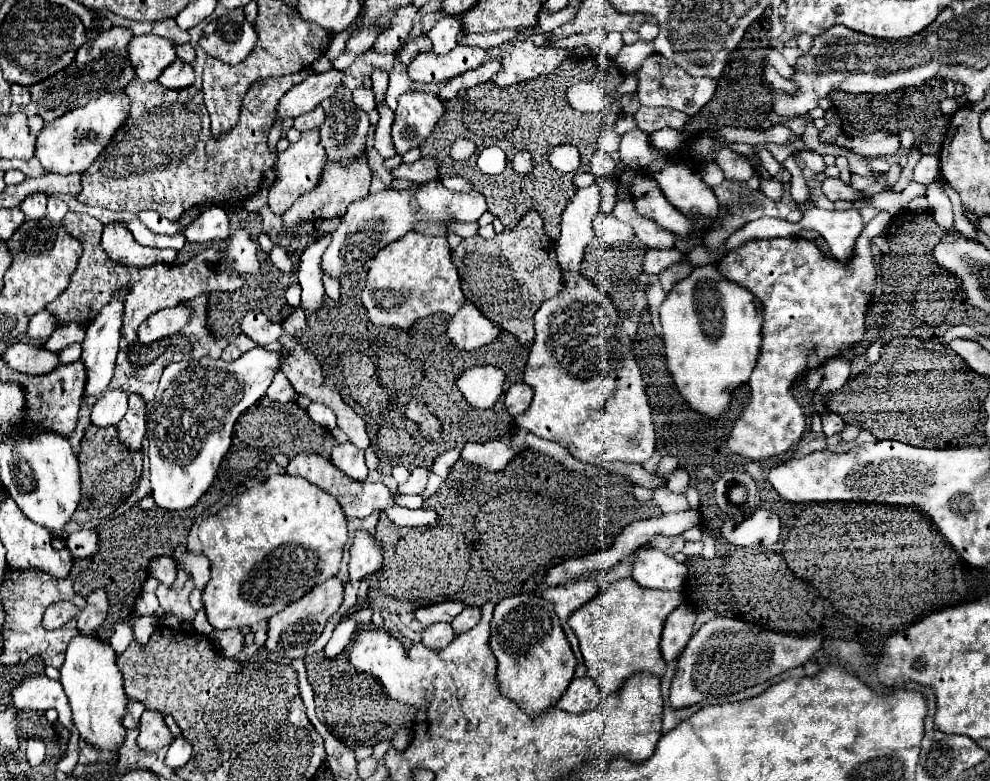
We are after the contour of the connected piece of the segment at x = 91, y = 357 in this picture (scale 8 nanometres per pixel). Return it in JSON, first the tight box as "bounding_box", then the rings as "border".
{"bounding_box":[82,289,130,395],"border":[[[118,289],[120,293],[112,295],[110,303],[106,303],[98,315],[94,317],[94,321],[90,321],[88,329],[86,329],[86,339],[82,343],[84,351],[82,351],[82,363],[86,365],[86,373],[88,373],[88,383],[86,383],[86,393],[84,395],[100,395],[106,391],[112,373],[114,373],[114,363],[116,363],[116,355],[118,355],[118,343],[120,343],[120,327],[122,327],[122,297],[126,297],[126,293],[130,293],[130,289]]]}

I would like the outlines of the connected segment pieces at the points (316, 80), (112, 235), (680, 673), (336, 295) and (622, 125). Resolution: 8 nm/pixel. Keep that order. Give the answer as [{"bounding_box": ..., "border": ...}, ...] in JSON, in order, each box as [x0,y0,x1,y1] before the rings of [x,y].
[{"bounding_box":[276,69,342,121],"border":[[[330,69],[326,73],[314,73],[306,81],[294,85],[276,105],[276,121],[296,119],[302,113],[316,109],[326,97],[334,93],[334,89],[342,83],[342,73]]]},{"bounding_box":[102,223,178,267],"border":[[[114,223],[104,227],[102,247],[112,261],[122,263],[122,265],[134,265],[134,267],[146,267],[158,261],[174,263],[176,253],[178,253],[176,249],[144,247],[132,237],[128,229],[124,229],[122,225],[114,225]]]},{"bounding_box":[670,617,822,709],"border":[[[716,617],[692,635],[686,649],[678,657],[676,675],[670,685],[670,705],[672,709],[684,709],[704,699],[716,699],[764,683],[770,677],[804,665],[814,651],[820,649],[820,645],[822,637],[774,633],[742,619]]]},{"bounding_box":[322,273,340,299],"border":[[[324,273],[322,275],[322,281],[324,281],[324,289],[326,289],[326,295],[330,297],[330,299],[340,299],[340,285],[338,285],[338,281],[336,279],[332,279],[332,277],[328,277],[328,273]]]},{"bounding_box":[616,113,636,135],"border":[[[622,113],[622,115],[618,117],[618,121],[616,121],[616,131],[618,131],[618,135],[622,135],[622,133],[626,133],[626,131],[630,131],[630,129],[636,129],[634,115]]]}]

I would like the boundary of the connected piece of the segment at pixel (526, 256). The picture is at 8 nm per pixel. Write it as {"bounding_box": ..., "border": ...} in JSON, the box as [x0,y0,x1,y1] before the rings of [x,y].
{"bounding_box":[452,213,564,345],"border":[[[526,213],[514,229],[494,235],[492,239],[482,239],[480,235],[462,239],[462,243],[452,249],[452,263],[460,273],[466,301],[476,305],[480,313],[498,323],[498,327],[514,333],[520,345],[526,345],[534,339],[534,311],[544,299],[554,297],[554,293],[564,287],[554,252],[540,215]]]}

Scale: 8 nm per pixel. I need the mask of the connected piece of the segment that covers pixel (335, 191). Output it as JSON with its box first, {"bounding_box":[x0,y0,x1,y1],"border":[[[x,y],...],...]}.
{"bounding_box":[282,155,372,227],"border":[[[366,155],[356,157],[354,163],[350,163],[350,165],[342,165],[342,163],[336,163],[336,161],[326,159],[324,171],[322,171],[322,181],[318,181],[318,185],[316,185],[310,193],[304,193],[304,195],[292,205],[292,209],[282,215],[284,227],[292,227],[292,225],[298,225],[298,223],[304,223],[304,221],[314,221],[314,219],[334,219],[334,217],[342,217],[352,201],[368,195],[370,177],[372,177],[372,173],[370,173],[368,157],[366,157]]]}

